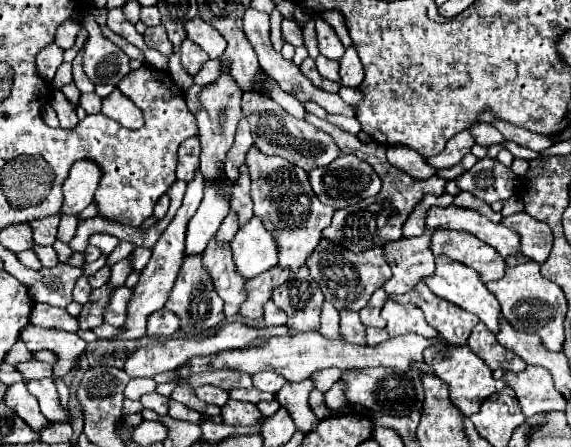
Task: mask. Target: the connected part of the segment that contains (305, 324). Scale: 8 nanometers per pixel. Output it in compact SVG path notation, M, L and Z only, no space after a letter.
M307 266L299 268L283 286L273 290L273 302L287 314L287 328L291 332L319 330L323 294L309 276Z

